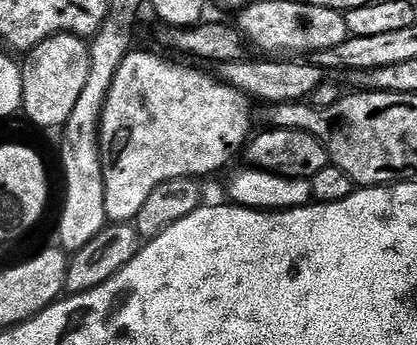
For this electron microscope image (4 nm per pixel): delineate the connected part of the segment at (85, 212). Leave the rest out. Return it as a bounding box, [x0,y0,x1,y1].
[58,69,113,255]

